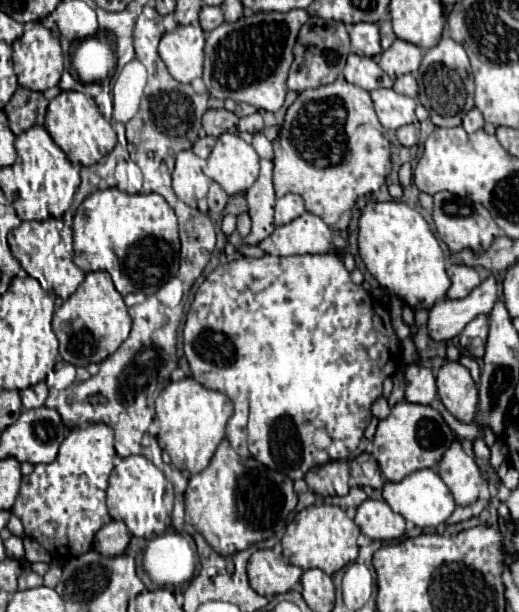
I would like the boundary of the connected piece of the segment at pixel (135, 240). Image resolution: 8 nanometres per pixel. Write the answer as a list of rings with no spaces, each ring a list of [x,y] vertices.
[[[117,188],[97,190],[77,208],[73,248],[73,262],[83,272],[109,272],[123,296],[129,292],[151,296],[173,276],[171,266],[179,252],[177,216],[159,194],[125,194]]]

